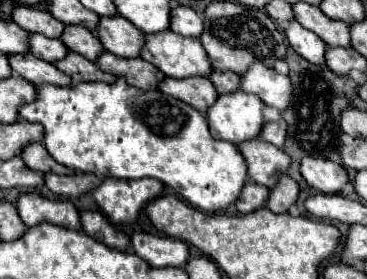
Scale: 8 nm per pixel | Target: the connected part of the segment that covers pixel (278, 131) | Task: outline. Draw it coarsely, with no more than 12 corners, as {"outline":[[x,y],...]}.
{"outline":[[283,119],[267,123],[261,137],[275,147],[287,141]]}

